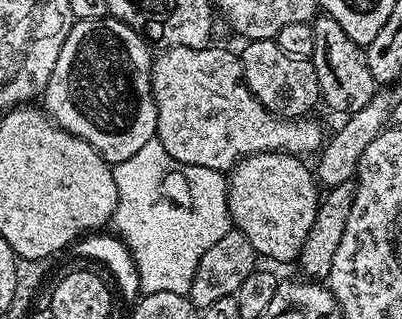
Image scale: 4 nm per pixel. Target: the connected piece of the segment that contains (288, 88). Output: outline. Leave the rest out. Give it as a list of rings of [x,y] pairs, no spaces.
[[[277,39],[273,40],[252,40],[241,45],[240,59],[242,61],[242,73],[244,74],[244,82],[248,86],[248,90],[252,90],[254,97],[264,105],[267,110],[274,116],[283,118],[302,118],[310,112],[314,107],[319,107],[320,93],[318,90],[318,79],[316,78],[316,70],[314,69],[313,59],[305,60],[304,58],[296,58],[286,51],[280,50]]]

